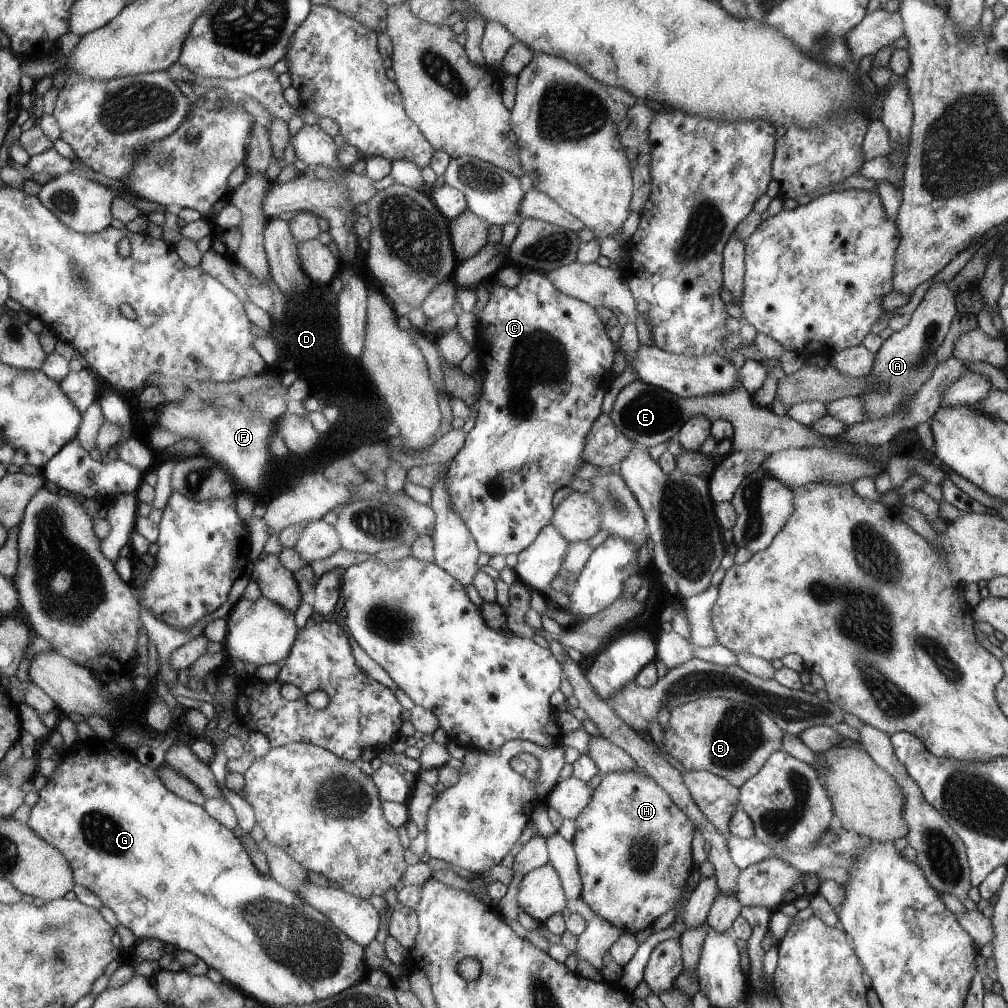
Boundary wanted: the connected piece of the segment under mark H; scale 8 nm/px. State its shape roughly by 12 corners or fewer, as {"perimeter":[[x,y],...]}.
{"perimeter":[[646,770],[604,775],[571,842],[623,933],[678,904],[694,824]]}

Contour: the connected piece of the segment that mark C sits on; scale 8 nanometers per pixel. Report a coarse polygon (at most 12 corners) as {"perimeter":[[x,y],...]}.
{"perimeter":[[544,273],[492,282],[446,470],[518,555],[584,462],[614,344]]}

